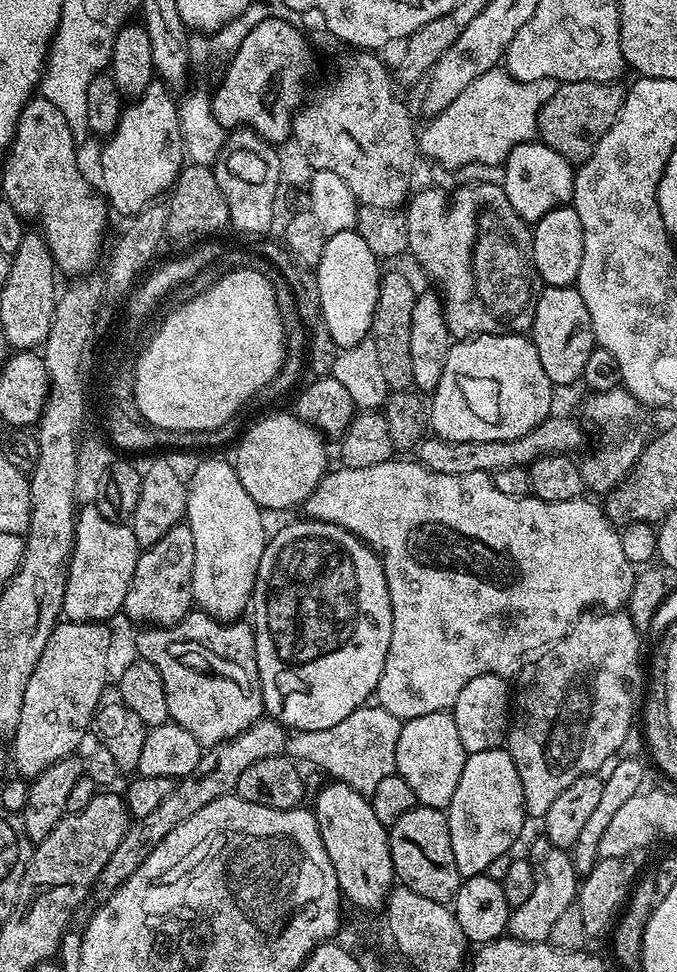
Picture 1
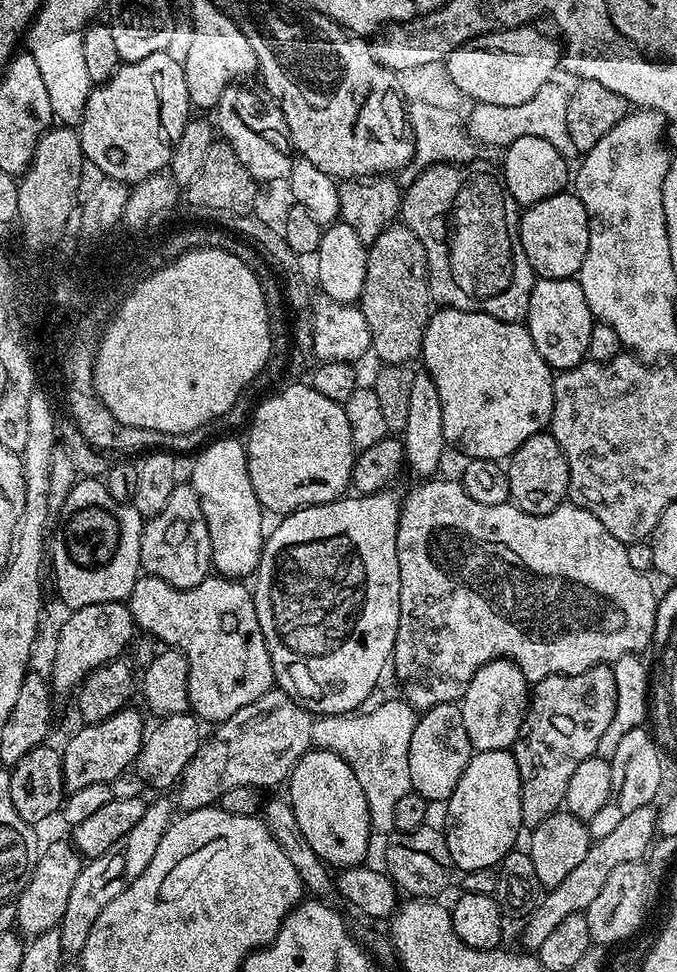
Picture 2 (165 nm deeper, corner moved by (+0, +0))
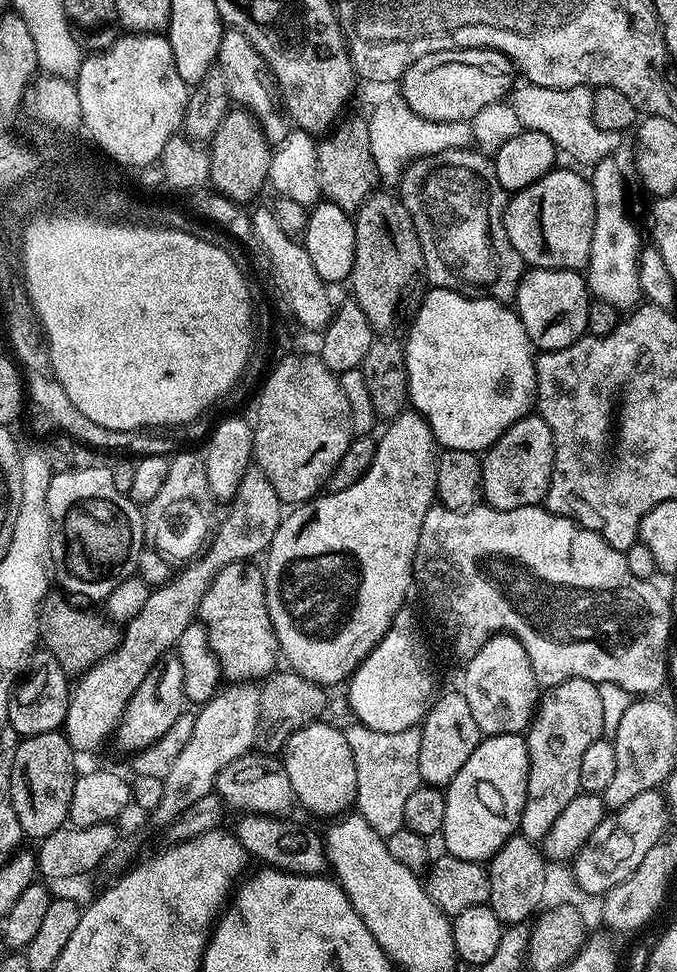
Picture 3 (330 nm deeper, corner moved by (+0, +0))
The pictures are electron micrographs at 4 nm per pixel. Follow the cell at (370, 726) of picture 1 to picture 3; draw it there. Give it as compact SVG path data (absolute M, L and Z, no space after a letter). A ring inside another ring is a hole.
M352 722L349 728L343 729L343 733L346 742L350 742L350 754L354 754L354 770L358 770L355 811L366 822L370 822L379 836L386 838L404 827L406 801L422 783L418 770L420 729L415 727L383 732Z

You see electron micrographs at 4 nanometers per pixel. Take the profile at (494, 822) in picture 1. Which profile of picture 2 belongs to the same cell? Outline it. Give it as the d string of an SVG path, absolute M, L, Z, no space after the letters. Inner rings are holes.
M511 751L476 752L462 778L458 778L458 786L446 801L446 808L452 815L452 825L446 828L446 835L453 865L464 874L497 867L517 847L520 828L525 827L515 755Z

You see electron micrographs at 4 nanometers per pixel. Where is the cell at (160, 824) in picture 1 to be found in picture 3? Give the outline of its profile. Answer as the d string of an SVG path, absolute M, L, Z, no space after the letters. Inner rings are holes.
M276 670L259 685L260 709L256 726L256 741L259 751L276 754L283 749L285 742L302 726L317 723L328 708L328 696L321 685L302 678L291 670Z

